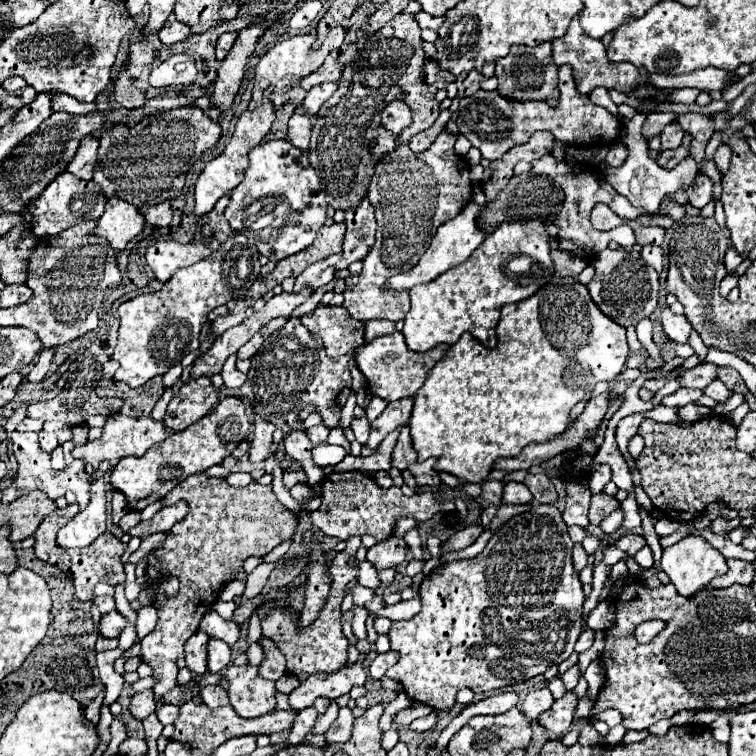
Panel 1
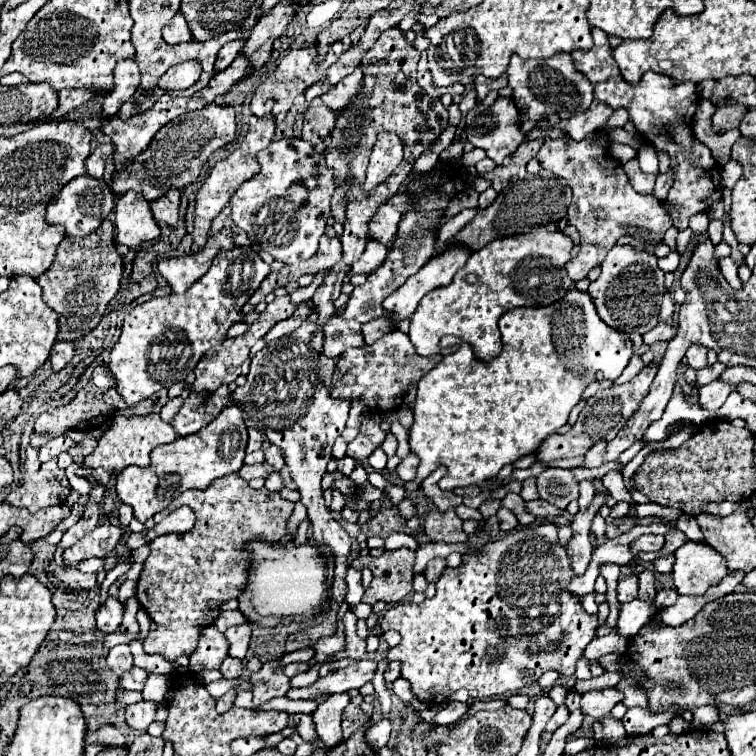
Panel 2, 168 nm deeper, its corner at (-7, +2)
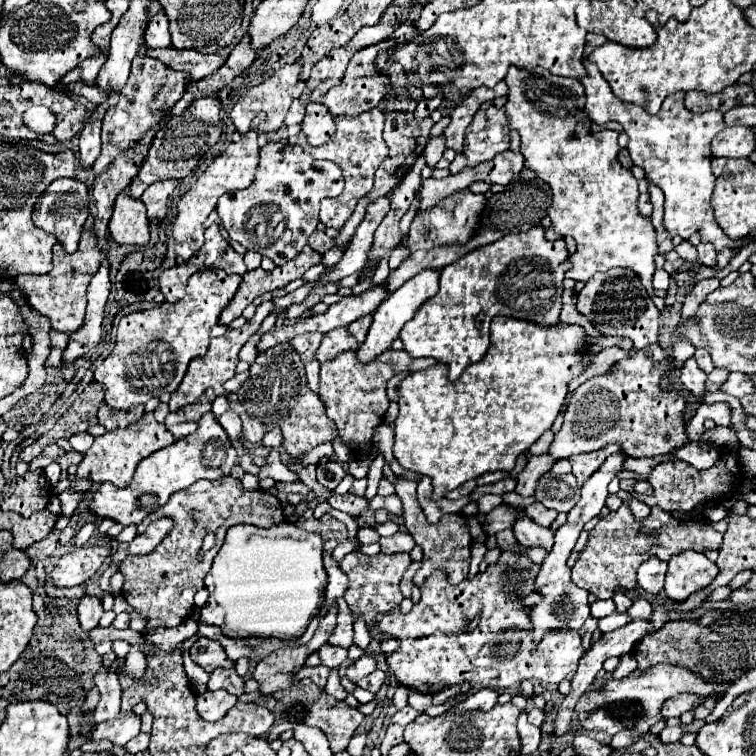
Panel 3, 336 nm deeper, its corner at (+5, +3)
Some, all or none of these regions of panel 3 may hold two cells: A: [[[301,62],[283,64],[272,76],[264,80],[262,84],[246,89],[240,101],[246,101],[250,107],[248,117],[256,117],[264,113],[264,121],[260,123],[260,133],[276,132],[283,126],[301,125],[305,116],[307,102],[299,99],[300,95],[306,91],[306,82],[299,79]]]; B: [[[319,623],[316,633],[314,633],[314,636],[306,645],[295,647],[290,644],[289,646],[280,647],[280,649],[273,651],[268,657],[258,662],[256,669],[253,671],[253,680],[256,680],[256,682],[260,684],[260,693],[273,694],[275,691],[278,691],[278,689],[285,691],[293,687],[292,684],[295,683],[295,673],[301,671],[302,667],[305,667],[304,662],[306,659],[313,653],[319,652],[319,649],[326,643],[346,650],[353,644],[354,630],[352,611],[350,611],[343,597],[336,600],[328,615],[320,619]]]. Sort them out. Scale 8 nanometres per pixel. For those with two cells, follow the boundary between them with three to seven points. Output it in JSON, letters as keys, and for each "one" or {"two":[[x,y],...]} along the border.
{"A":{"two":[[298,99],[296,98],[289,105],[284,118],[285,125]]},"B":{"two":[[336,604],[335,626],[327,637],[327,642]]}}

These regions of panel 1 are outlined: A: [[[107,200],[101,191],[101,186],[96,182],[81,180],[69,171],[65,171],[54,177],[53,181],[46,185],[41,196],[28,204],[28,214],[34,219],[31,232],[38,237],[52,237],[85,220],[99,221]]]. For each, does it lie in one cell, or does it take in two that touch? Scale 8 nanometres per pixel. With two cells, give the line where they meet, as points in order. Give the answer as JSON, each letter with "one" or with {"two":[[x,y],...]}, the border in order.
{"A":"one"}

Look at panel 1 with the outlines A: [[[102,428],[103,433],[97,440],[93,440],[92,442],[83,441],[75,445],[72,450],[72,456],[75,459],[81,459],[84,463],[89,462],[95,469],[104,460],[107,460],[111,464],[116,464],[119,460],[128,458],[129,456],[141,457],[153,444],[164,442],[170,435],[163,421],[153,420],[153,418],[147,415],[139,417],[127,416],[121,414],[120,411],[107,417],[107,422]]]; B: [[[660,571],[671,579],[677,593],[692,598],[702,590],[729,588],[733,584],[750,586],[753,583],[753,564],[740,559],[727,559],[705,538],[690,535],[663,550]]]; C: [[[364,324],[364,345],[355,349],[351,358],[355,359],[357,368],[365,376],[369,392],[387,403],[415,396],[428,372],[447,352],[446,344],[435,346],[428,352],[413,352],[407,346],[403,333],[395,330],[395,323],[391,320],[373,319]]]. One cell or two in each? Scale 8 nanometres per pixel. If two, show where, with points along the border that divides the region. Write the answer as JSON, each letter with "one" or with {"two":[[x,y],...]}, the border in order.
{"A":"one","B":{"two":[[726,560],[726,570],[721,575],[711,579],[702,589]]},"C":{"two":[[395,331],[375,337],[364,344]]}}

